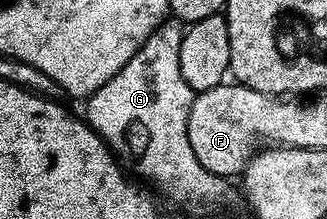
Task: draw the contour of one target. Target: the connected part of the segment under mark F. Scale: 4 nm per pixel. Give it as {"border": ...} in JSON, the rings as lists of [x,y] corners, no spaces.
{"border":[[[222,83],[211,87],[211,91],[196,94],[187,119],[187,139],[191,139],[195,159],[199,159],[199,163],[203,163],[203,167],[215,175],[226,179],[240,178],[259,146],[272,142],[269,140],[276,133],[281,140],[278,142],[296,142],[293,140],[297,137],[301,113],[285,101],[288,100],[278,100],[276,96],[236,83]]]}

